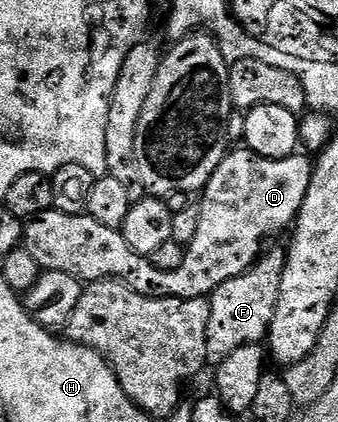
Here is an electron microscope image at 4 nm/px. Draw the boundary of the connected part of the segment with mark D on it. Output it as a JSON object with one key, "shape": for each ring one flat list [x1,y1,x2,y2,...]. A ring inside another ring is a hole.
{"shape":[[244,147,226,152,204,187,206,194,217,193,217,209,201,209,199,231,176,271,159,271,148,257,127,247,120,231,103,227,91,216,67,215,55,208,24,226,23,248,31,251,42,270,70,273,82,283,112,279,148,297,208,298,227,279,235,279,257,264,268,237,279,236,296,222,303,199,307,199,307,187,311,187,314,166,310,158,301,156,267,159]]}

